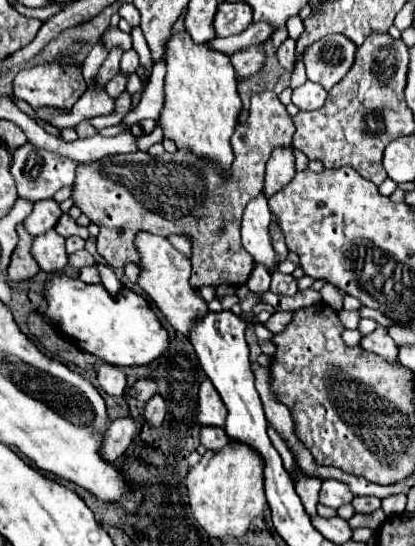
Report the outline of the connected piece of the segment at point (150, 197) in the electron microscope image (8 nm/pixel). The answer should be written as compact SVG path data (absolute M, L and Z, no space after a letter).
M260 92L252 96L250 102L250 116L246 124L240 124L232 136L232 148L234 148L234 162L230 172L230 182L224 182L222 172L204 160L198 160L190 156L184 150L178 150L176 154L164 154L160 158L152 158L146 152L132 152L132 154L114 154L104 156L102 160L90 162L90 164L78 164L76 168L76 182L72 188L72 200L74 204L96 224L100 226L98 234L98 252L104 256L104 260L114 266L122 268L126 262L136 262L138 256L134 250L134 236L138 230L154 232L160 236L170 234L184 234L188 232L194 238L192 244L192 286L218 286L218 284L232 284L242 286L246 284L254 260L248 256L240 242L240 224L246 204L258 196L264 188L264 174L266 174L266 162L276 146L290 146L294 134L294 124L290 114L286 112L286 106L280 102L280 98L274 92Z

